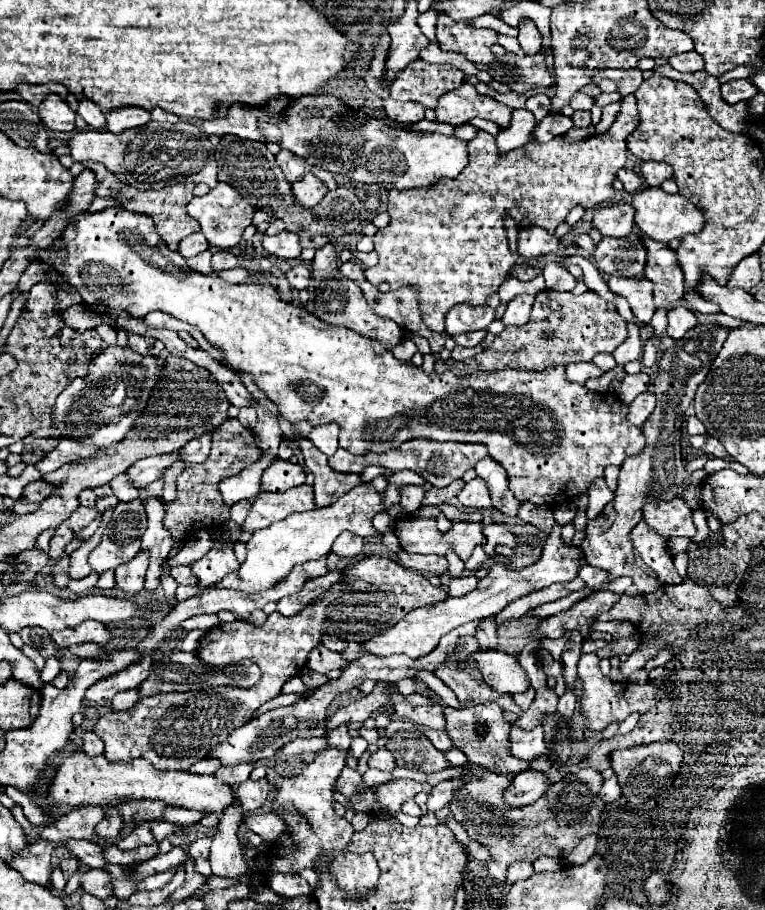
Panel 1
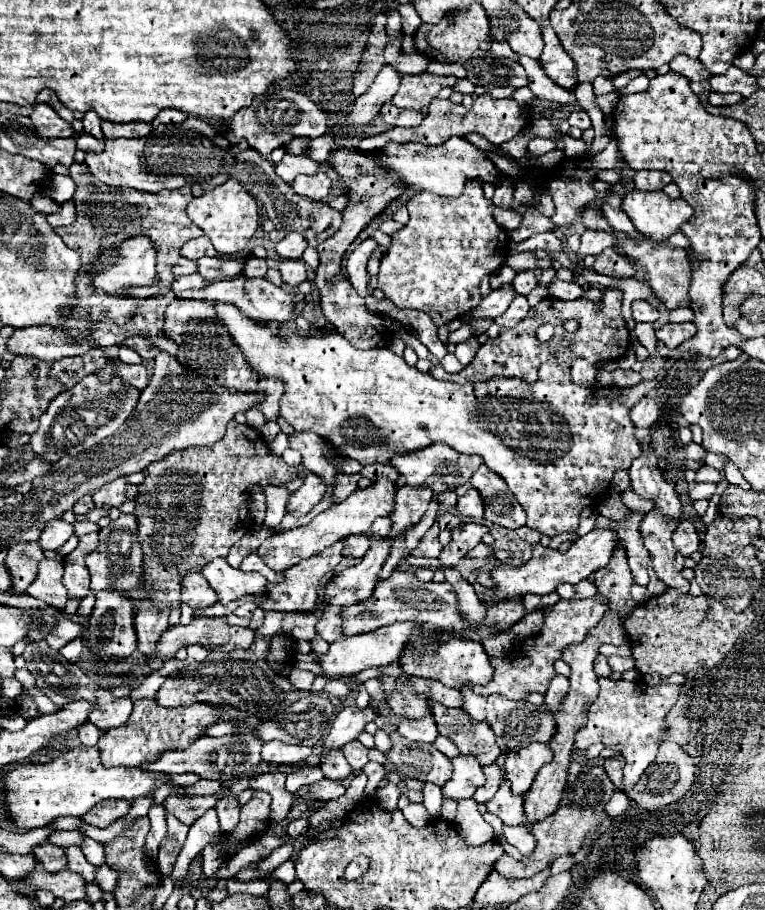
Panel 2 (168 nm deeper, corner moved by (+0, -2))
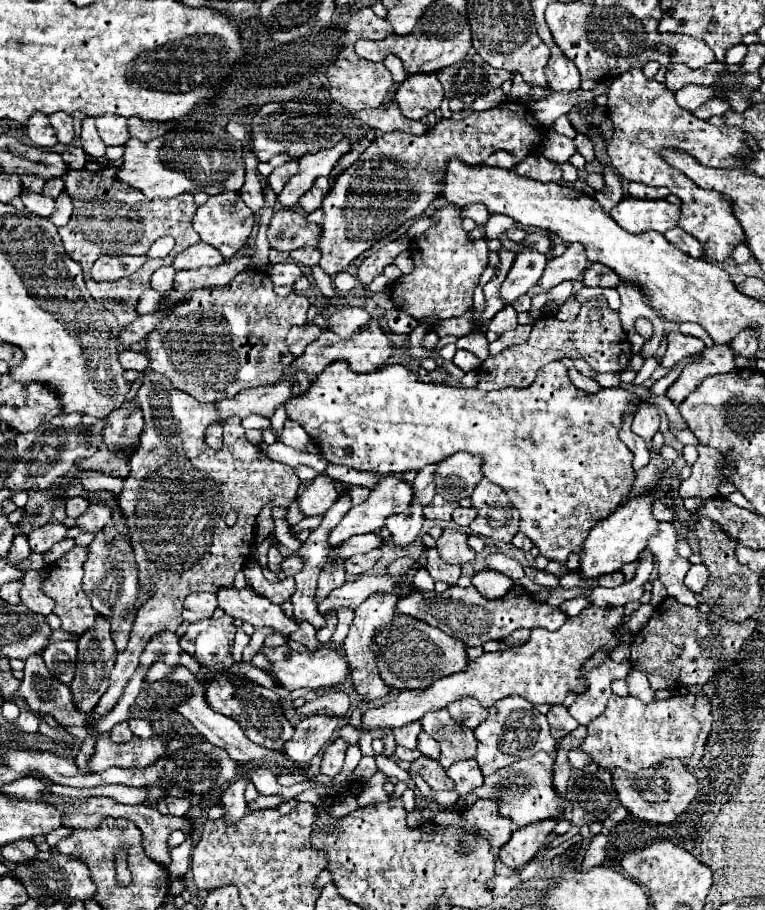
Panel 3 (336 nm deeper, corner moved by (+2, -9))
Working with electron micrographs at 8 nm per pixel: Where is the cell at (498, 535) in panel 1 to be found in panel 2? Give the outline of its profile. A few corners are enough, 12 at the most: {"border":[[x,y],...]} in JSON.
{"border":[[459,523],[439,561],[457,565],[471,551],[487,527]]}

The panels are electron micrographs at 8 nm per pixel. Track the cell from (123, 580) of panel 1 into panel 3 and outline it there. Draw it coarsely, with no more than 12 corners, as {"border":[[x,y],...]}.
{"border":[[111,624],[79,638],[73,702],[91,712],[109,686],[117,648]]}

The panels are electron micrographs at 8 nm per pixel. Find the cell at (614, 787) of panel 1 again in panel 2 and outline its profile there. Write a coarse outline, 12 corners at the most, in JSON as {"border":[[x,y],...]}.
{"border":[[615,791],[605,811],[617,817],[627,809],[629,797],[623,791]]}

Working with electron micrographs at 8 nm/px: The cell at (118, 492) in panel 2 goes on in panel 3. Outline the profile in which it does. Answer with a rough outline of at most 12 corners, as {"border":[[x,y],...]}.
{"border":[[93,502],[83,516],[77,518],[85,532],[103,530],[109,522],[109,506]]}

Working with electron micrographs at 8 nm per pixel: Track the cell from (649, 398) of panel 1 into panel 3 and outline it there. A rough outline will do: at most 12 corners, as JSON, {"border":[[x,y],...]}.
{"border":[[643,404],[631,430],[651,442],[659,430],[659,412]]}

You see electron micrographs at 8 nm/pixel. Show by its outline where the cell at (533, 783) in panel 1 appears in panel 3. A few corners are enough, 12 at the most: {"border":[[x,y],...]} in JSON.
{"border":[[477,800],[463,812],[493,848],[513,834],[511,818],[497,814],[497,802]]}

